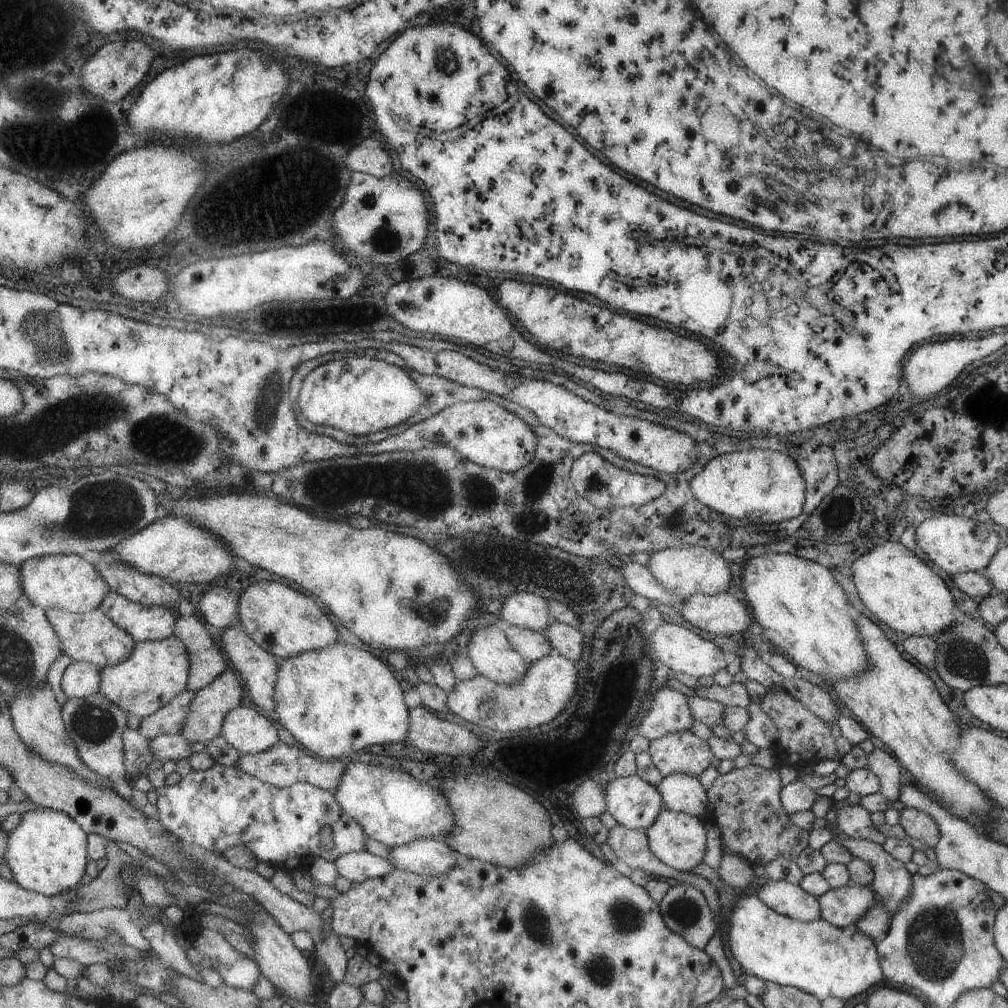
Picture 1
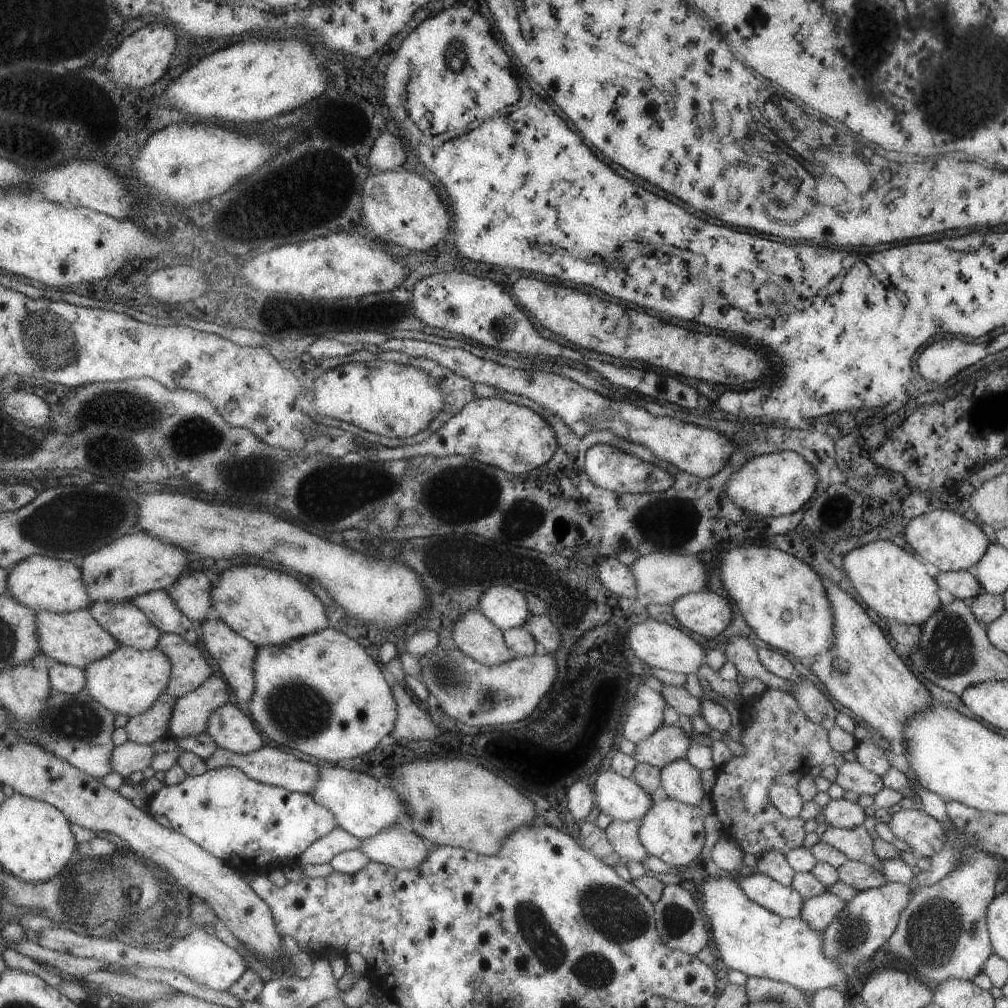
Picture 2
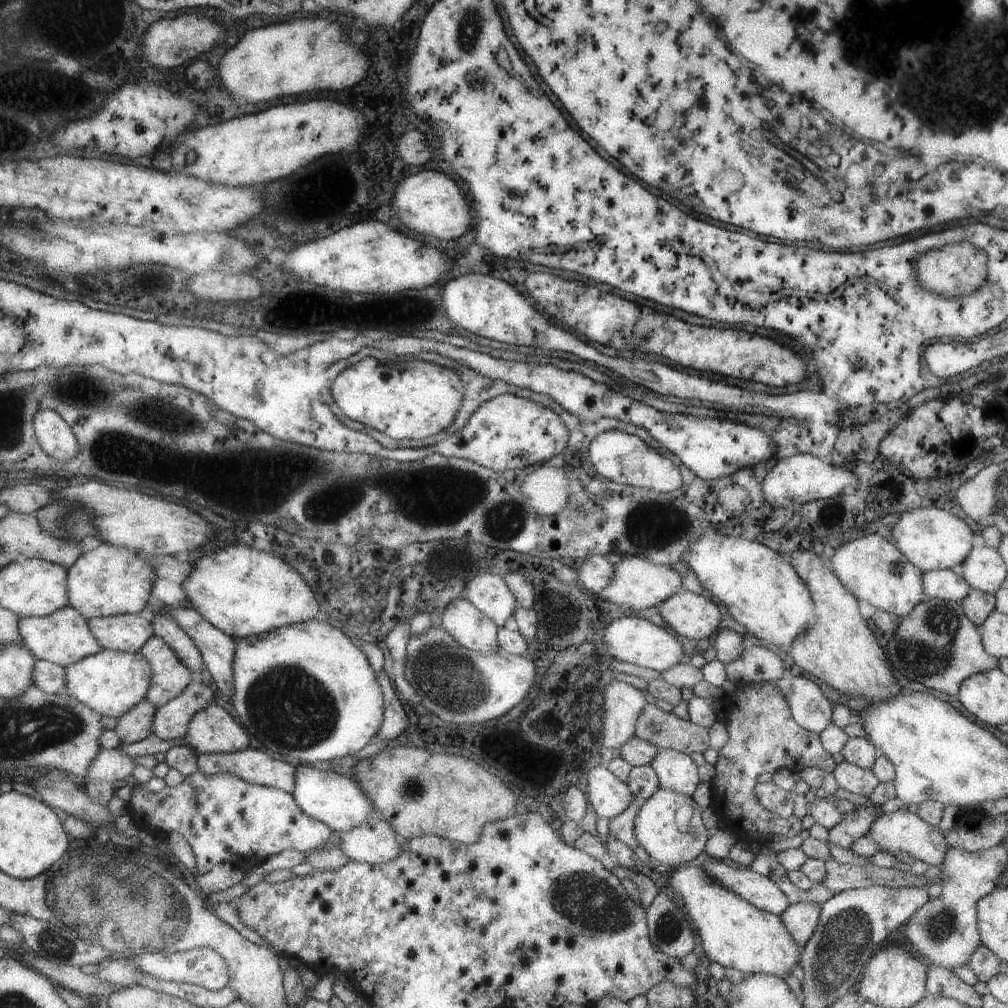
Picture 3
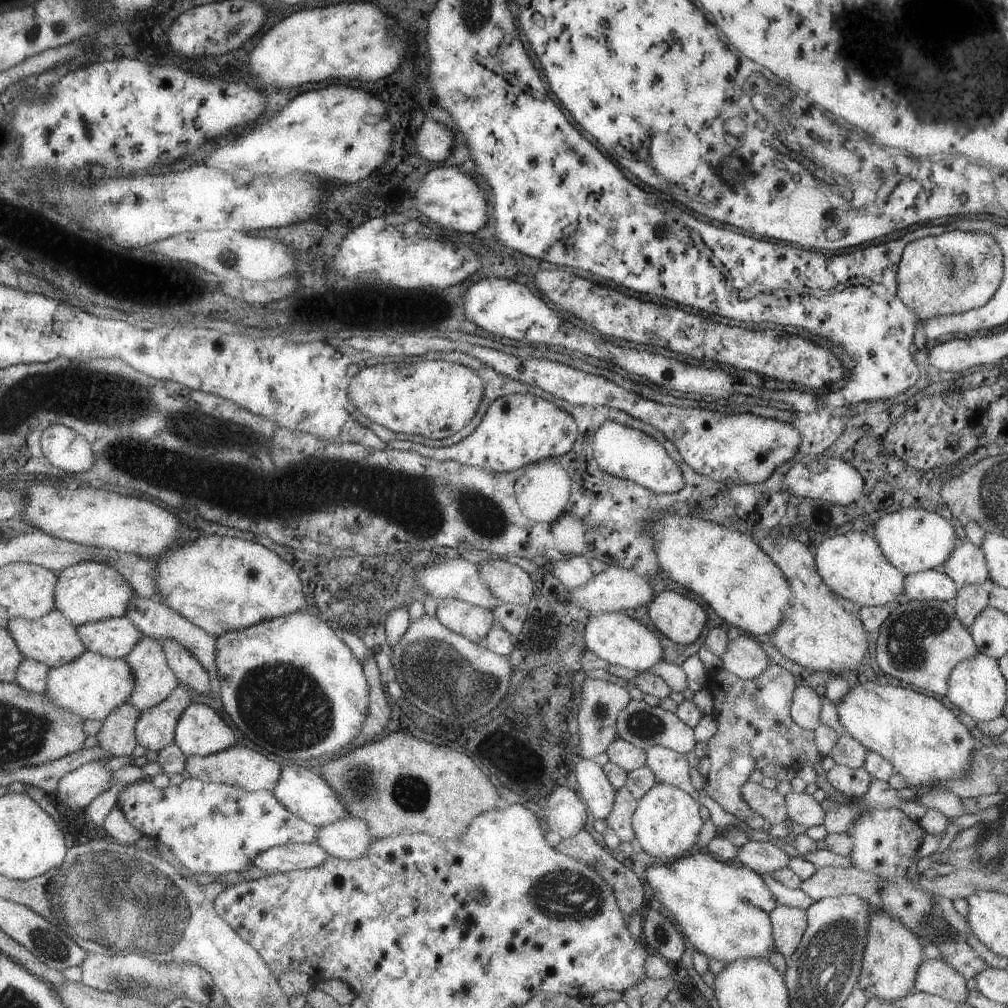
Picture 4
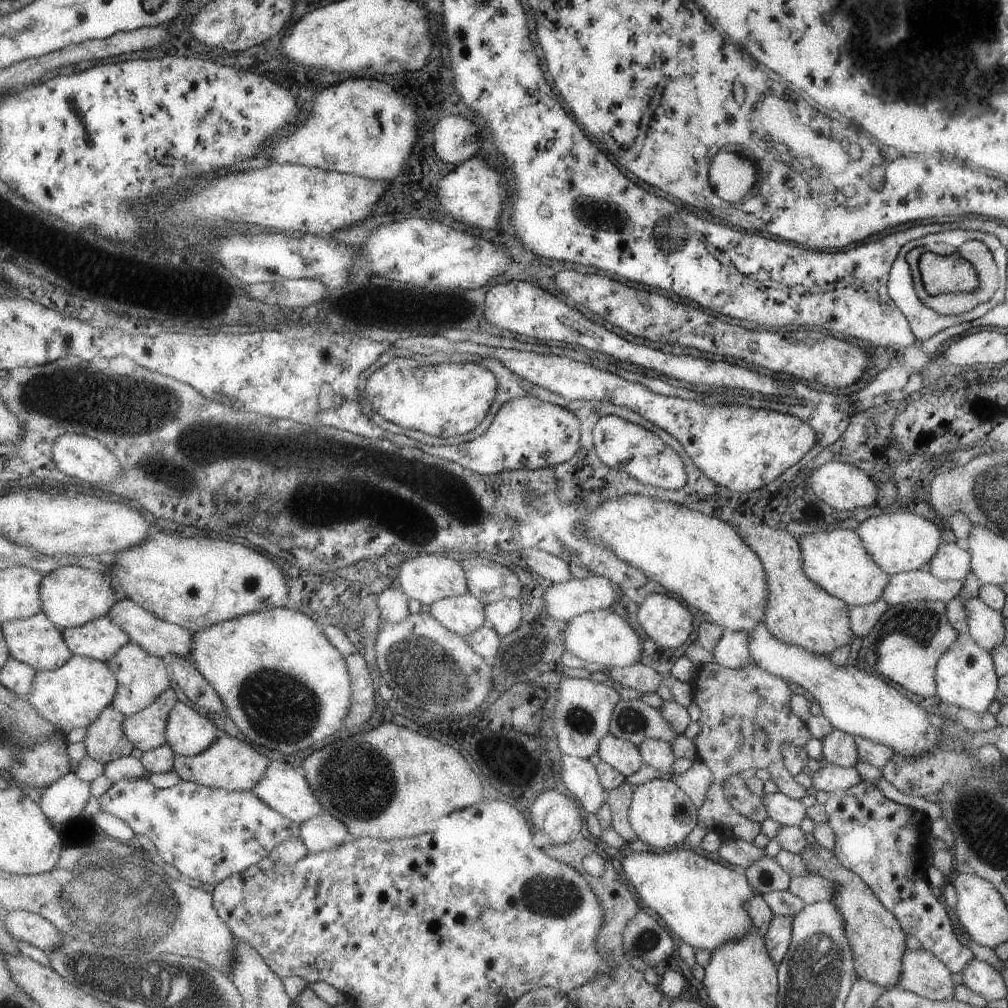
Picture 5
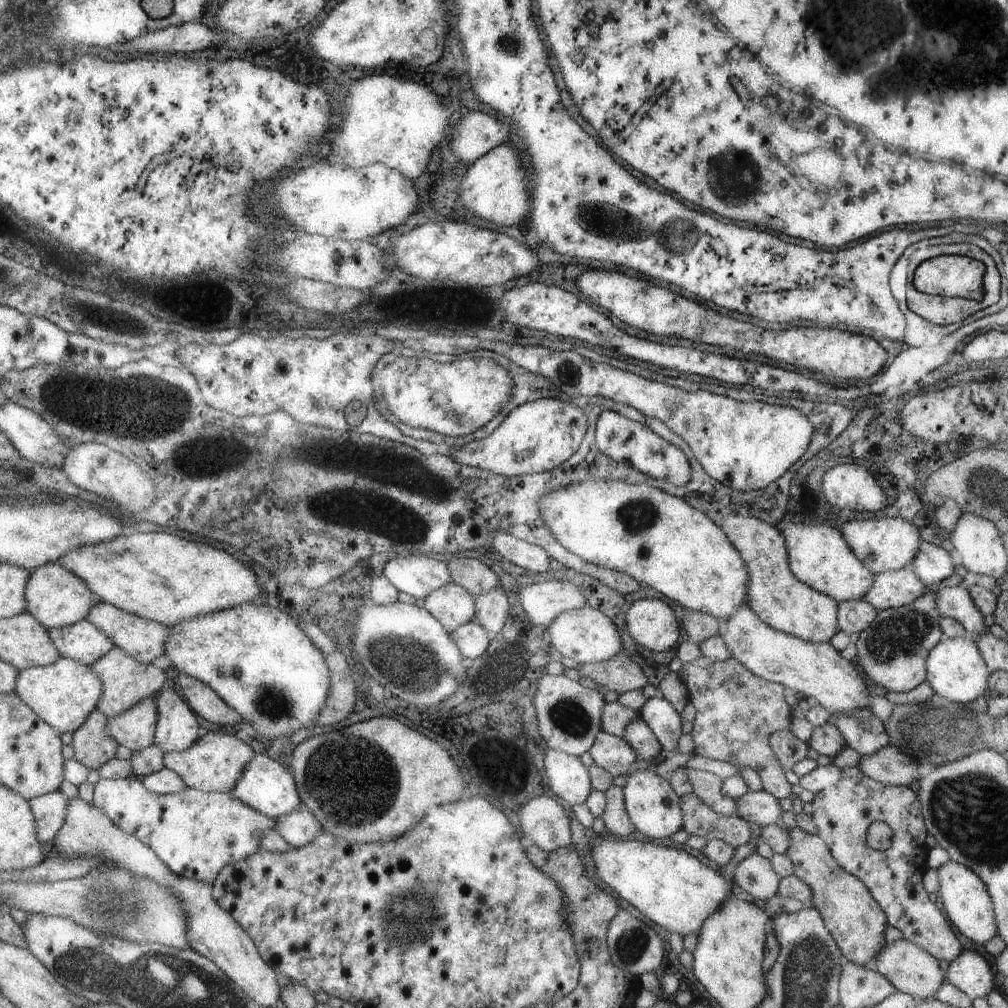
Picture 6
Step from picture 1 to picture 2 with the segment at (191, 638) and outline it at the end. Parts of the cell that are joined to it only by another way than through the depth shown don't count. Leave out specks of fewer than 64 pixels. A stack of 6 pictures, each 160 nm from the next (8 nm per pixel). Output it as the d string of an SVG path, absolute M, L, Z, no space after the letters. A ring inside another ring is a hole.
M162 633L157 648L162 649L172 662L166 693L176 699L196 691L212 677L213 666L205 660L199 648L181 635Z

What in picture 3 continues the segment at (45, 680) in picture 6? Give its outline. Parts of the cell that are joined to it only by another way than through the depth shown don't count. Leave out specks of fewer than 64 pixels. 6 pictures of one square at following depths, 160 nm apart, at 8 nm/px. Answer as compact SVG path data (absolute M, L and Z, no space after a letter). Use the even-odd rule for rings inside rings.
M103 649L98 655L83 658L78 663L66 668L67 686L64 694L77 697L83 704L90 706L103 717L120 719L134 706L146 699L152 683L152 666L150 661L138 653L124 653Z

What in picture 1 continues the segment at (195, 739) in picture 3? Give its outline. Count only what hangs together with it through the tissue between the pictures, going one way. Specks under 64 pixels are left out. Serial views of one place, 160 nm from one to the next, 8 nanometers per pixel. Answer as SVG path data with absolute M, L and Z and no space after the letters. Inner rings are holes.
M243 705L227 711L222 735L227 739L227 744L240 754L265 751L277 742L275 728L265 718L255 714L253 708Z

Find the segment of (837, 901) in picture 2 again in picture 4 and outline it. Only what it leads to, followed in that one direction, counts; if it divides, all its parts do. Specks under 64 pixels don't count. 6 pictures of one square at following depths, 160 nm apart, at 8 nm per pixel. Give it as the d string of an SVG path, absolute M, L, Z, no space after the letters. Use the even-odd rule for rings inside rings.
M776 905L768 912L772 928L773 946L776 952L784 958L795 952L806 925L806 914L804 910Z

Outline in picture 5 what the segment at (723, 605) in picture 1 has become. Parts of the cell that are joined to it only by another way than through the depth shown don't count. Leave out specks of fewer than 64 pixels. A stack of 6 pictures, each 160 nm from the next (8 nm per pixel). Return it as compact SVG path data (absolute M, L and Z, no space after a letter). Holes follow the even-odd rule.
M648 594L635 612L637 624L659 648L674 649L687 640L691 616L686 607L665 594Z

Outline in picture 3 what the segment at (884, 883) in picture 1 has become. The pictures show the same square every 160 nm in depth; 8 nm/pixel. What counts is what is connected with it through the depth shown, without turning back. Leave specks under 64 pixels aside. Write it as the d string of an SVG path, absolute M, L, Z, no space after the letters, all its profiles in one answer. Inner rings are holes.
M873 803L855 807L855 810L842 814L841 820L828 829L827 841L847 849L853 840L868 832L870 824L880 813L881 805Z

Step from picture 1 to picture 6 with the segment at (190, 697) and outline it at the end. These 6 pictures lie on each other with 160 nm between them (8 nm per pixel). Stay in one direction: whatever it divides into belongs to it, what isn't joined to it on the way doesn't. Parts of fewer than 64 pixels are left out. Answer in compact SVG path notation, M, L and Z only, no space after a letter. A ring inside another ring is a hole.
M98 709L87 718L87 722L83 724L83 727L78 728L77 732L74 733L75 736L72 743L74 760L79 760L79 762L83 762L84 766L99 771L104 764L115 759L115 752L117 752L117 747L120 745L111 736L107 724L109 724L107 714Z

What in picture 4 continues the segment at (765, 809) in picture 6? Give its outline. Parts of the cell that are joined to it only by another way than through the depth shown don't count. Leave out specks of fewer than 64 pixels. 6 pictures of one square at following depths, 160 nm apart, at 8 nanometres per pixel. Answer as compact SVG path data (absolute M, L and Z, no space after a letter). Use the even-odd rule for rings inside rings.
M789 791L783 795L786 818L791 822L803 824L805 828L813 825L821 825L824 817L824 810L811 795L804 792L793 793Z

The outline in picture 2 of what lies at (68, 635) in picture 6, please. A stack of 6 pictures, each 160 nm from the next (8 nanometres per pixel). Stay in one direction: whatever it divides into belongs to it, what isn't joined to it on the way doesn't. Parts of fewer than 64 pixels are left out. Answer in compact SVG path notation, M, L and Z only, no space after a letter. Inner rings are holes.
M101 601L91 604L94 617L111 633L121 645L139 650L157 648L162 630L159 630L142 608L131 601L112 603Z

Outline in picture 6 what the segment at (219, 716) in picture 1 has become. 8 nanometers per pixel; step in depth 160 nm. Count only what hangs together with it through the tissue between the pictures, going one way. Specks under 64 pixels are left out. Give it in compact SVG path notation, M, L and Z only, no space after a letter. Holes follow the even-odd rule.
M147 698L129 708L127 712L109 719L109 732L119 742L119 745L140 752L149 746L155 745L159 724L159 704L155 698Z

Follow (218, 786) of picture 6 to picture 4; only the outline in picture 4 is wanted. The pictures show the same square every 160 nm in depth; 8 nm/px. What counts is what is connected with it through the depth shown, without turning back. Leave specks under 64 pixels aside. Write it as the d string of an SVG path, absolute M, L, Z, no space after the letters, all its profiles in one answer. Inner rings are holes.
M235 743L226 751L204 757L187 757L185 776L202 780L203 783L226 784L247 791L270 791L277 784L281 770L282 767L278 763L268 760L261 752L255 752L251 747L247 748L247 745Z

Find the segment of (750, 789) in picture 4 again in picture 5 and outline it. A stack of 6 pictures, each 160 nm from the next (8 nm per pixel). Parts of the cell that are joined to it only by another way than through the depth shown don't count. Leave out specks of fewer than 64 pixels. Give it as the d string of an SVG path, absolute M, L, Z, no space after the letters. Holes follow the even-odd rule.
M729 775L725 780L721 781L720 786L728 805L740 815L756 823L760 823L768 817L762 798L749 792L744 785L744 780L738 775Z

